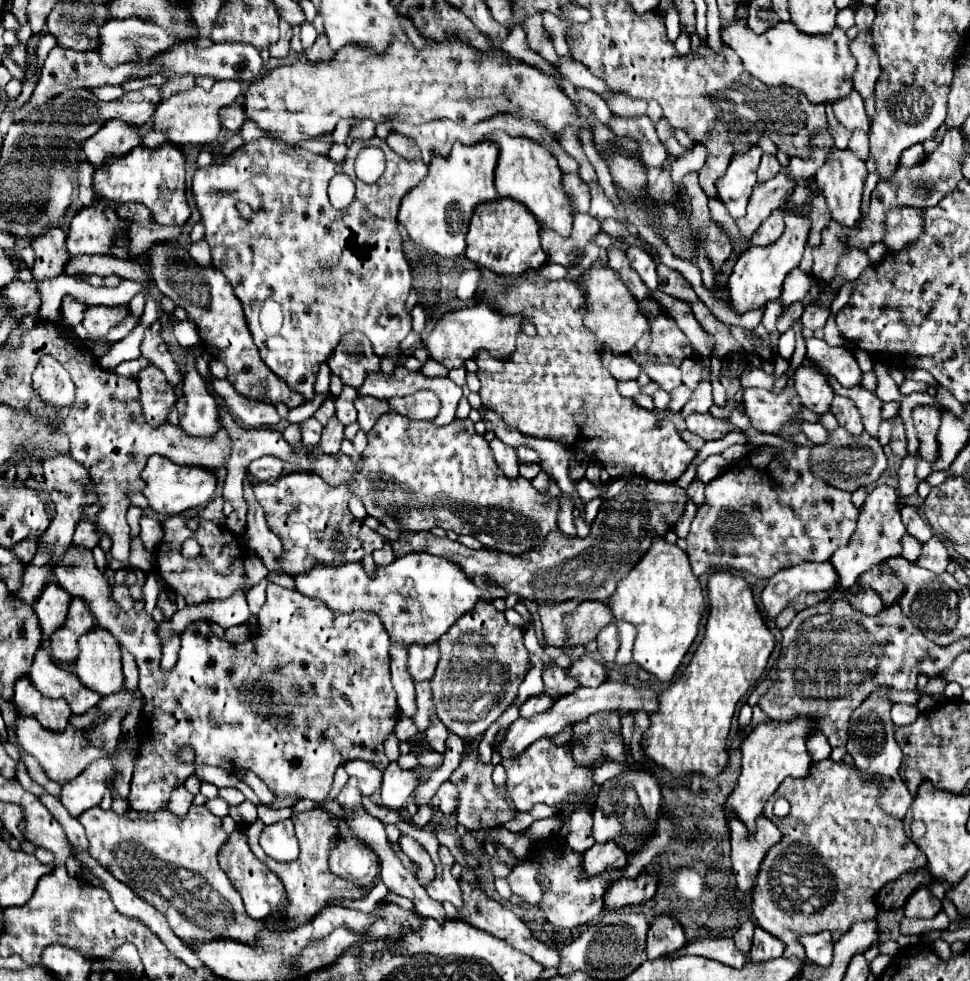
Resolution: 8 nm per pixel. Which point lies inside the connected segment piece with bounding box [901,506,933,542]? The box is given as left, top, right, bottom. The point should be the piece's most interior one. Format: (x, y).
(916, 526)

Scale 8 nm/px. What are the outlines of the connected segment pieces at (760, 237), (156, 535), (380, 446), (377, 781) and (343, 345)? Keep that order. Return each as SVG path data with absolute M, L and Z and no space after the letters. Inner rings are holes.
M775 210L759 229L750 237L750 246L766 246L777 240L783 234L783 212Z
M143 516L141 518L141 542L147 550L155 550L161 540L163 540L163 526L157 518L149 518L149 516Z
M219 410L219 416L223 416L223 428L231 432L231 444L233 444L231 456L227 458L227 476L223 484L223 498L233 506L233 512L229 514L225 526L231 532L237 532L239 536L245 532L245 516L247 516L247 504L243 498L243 478L245 478L247 466L261 456L281 458L283 462L295 464L301 472L323 474L329 484L349 482L351 492L363 502L367 514L377 518L383 526L397 532L421 532L421 530L433 530L435 526L443 526L445 530L453 530L457 534L471 534L487 548L491 546L507 554L521 554L525 550L541 546L547 534L557 530L557 516L555 516L557 500L553 500L551 504L539 504L539 490L535 490L529 480L521 476L507 478L497 466L491 454L489 442L481 434L475 432L475 426L471 420L453 420L447 426L435 426L433 422L419 422L395 412L387 412L377 420L373 430L367 434L369 444L365 452L361 454L363 464L359 468L343 452L323 454L323 452L315 452L315 448L295 450L283 440L281 432L277 430L241 428L227 410ZM309 456L315 456L315 460L311 462ZM375 506L383 508L385 512L375 512Z
M352 760L345 766L345 770L359 780L359 790L363 792L363 796L371 796L371 794L379 792L383 772L377 770L373 764L367 764L362 760Z
M355 334L339 342L335 352L327 360L327 366L335 376L341 378L343 384L359 388L367 372L379 372L379 362L381 358L373 354L373 348L367 336Z

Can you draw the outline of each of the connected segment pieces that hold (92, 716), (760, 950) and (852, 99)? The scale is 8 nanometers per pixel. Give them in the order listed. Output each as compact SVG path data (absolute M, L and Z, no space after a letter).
M93 708L93 710L89 710L89 712L83 714L83 716L75 716L75 714L73 714L69 724L75 724L75 726L79 726L79 728L87 728L87 726L91 726L97 718L99 718L99 710Z
M755 926L755 940L753 940L753 948L749 954L749 958L753 962L765 962L771 958L779 958L779 956L783 956L783 950L785 950L785 944L779 938L775 938L769 932L765 932L763 928Z
M853 90L851 96L833 102L833 112L835 112L837 120L839 120L845 128L849 128L849 130L861 128L863 132L869 132L871 120L869 120L869 116L867 116L867 112L865 112L863 98L859 96L859 92Z

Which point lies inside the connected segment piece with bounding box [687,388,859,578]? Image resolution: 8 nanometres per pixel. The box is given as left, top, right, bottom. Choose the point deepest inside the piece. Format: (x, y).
(796, 517)

